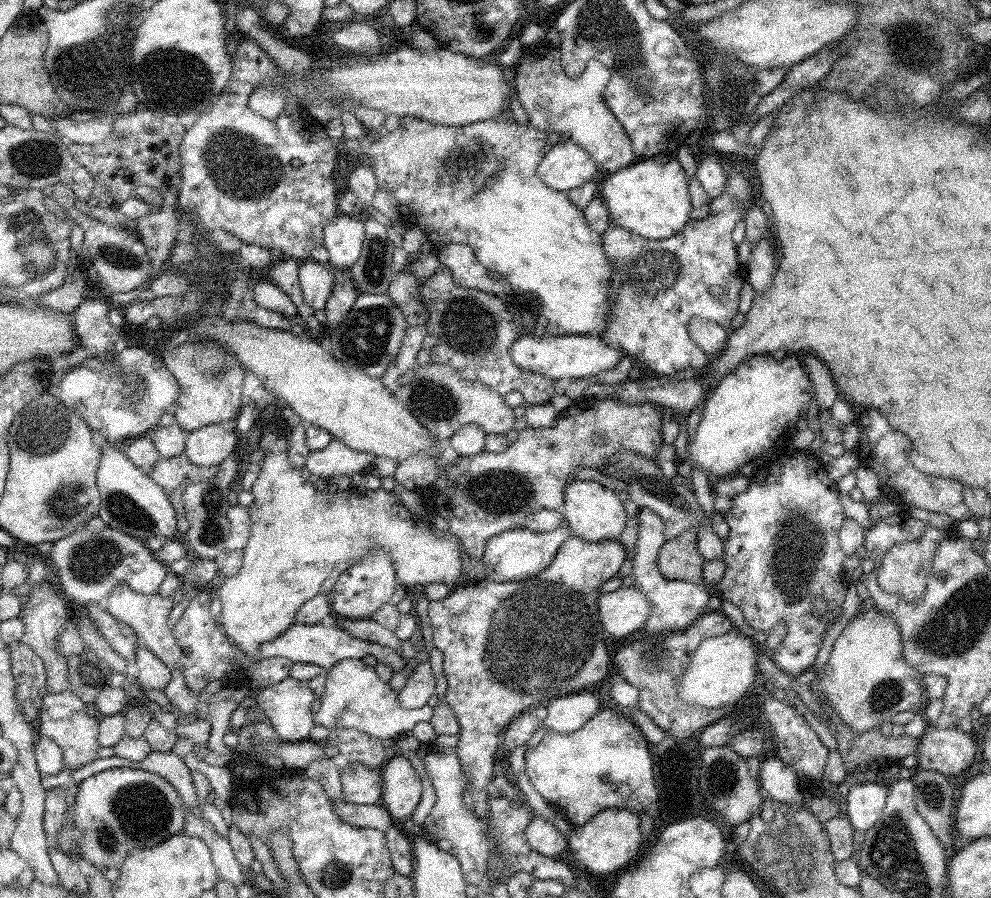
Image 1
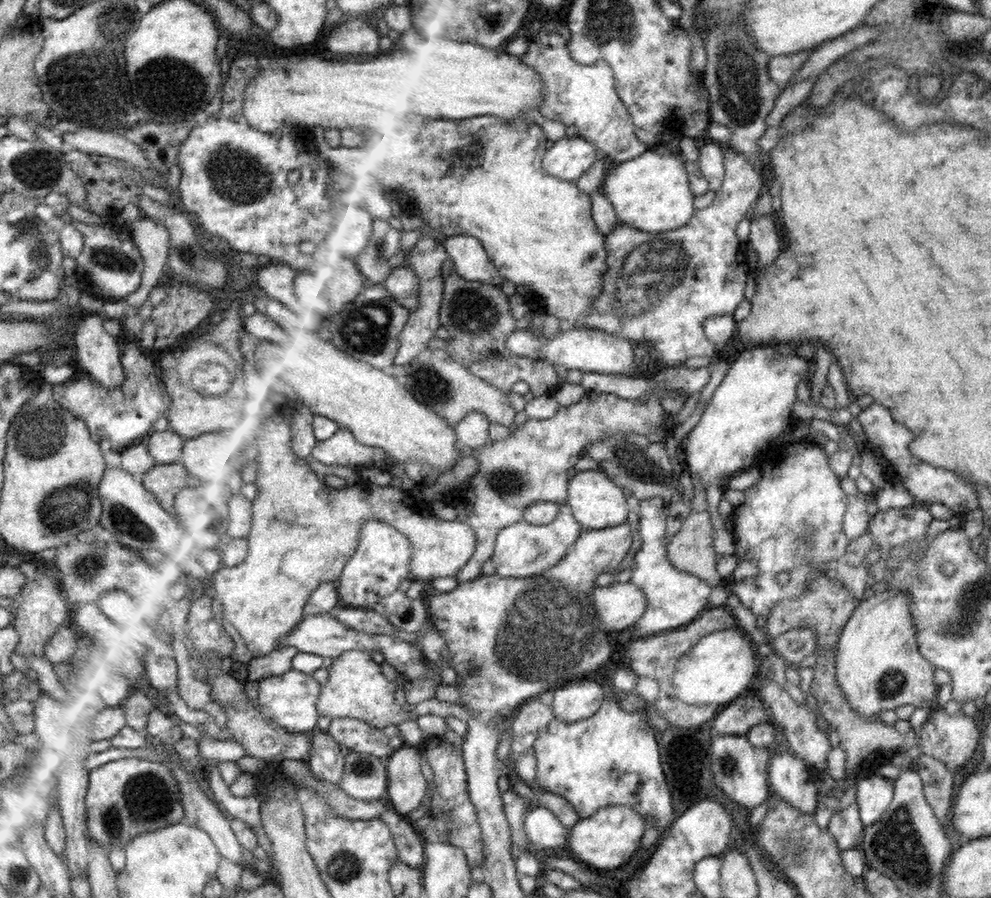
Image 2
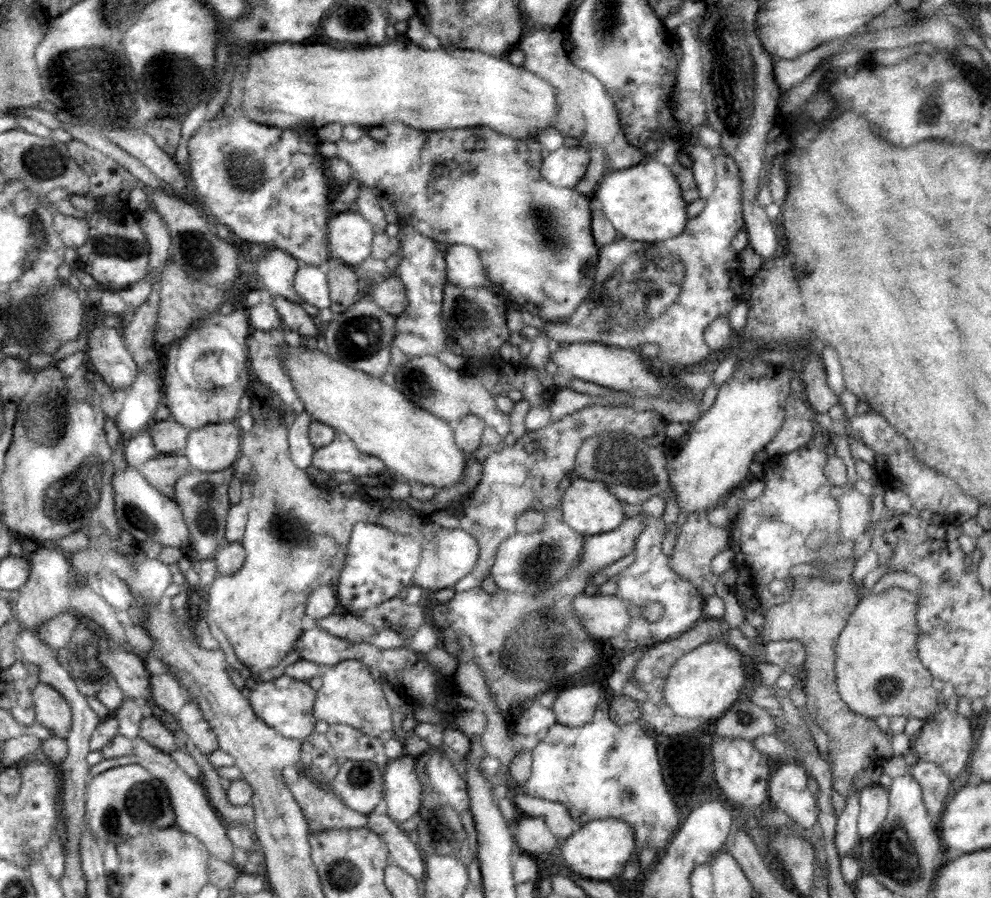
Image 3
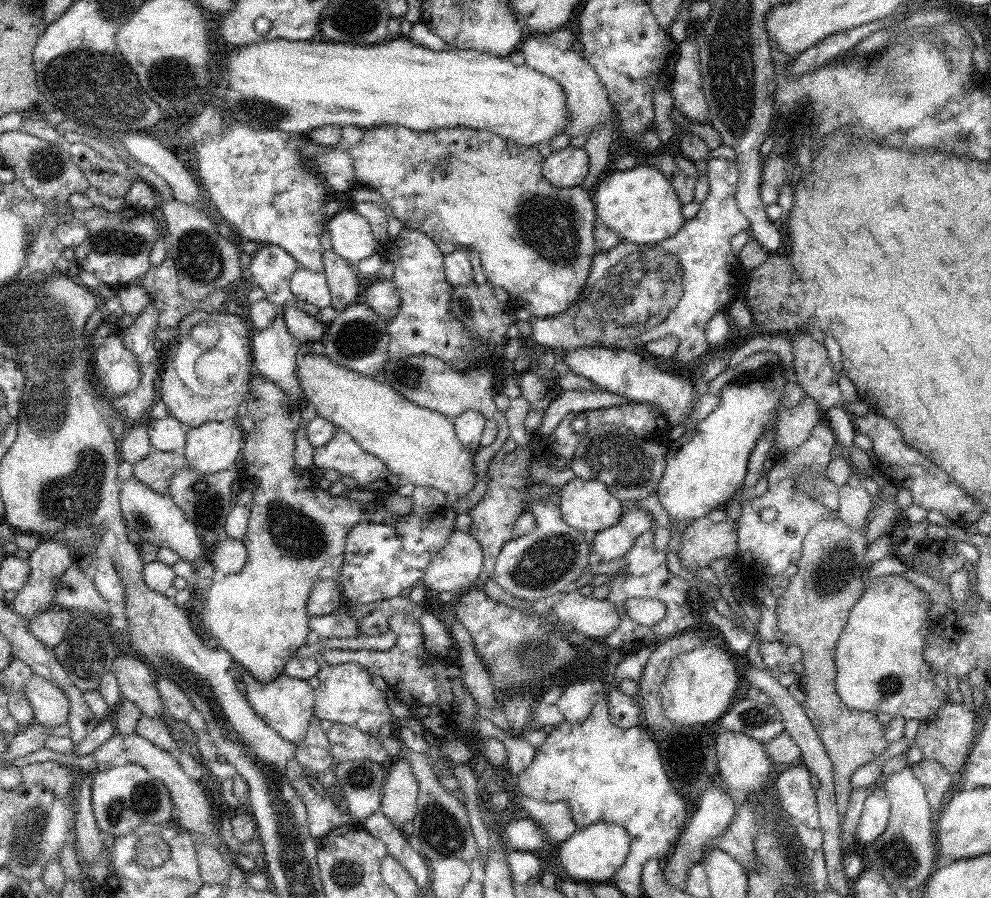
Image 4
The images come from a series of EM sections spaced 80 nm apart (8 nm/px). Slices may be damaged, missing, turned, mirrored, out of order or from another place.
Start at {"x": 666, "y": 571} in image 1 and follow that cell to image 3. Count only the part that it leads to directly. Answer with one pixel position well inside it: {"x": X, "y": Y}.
{"x": 698, "y": 541}

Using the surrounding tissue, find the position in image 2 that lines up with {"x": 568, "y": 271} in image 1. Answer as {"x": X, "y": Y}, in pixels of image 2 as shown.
{"x": 572, "y": 263}

